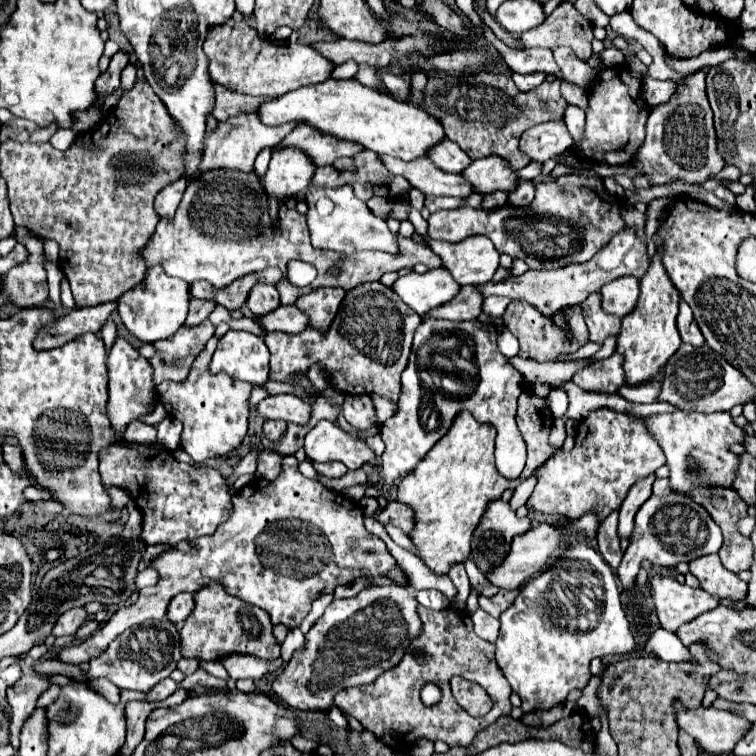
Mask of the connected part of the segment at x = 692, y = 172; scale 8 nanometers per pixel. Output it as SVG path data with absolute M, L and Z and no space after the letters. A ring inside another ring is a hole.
M704 70L684 76L684 82L676 84L676 92L670 96L668 102L650 108L652 114L648 116L646 122L646 138L640 146L636 162L632 162L640 172L644 172L650 178L650 184L656 184L658 178L660 178L658 184L668 184L674 180L686 184L702 184L704 180L708 180L710 176L718 174L724 168L716 148L712 108L706 98L704 80L706 80ZM672 132L676 132L678 136L672 136ZM654 172L656 172L656 180L652 176Z

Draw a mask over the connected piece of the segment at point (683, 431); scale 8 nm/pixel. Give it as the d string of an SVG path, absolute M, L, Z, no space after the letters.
M674 412L674 414L654 414L648 416L650 432L660 442L666 454L666 466L670 468L670 488L678 494L692 492L696 488L724 486L732 488L736 470L740 466L740 456L730 450L732 444L744 444L744 428L734 424L730 412Z

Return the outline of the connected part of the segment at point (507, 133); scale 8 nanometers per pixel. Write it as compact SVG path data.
M476 72L468 78L430 76L424 90L426 110L436 116L446 136L456 142L472 160L486 156L500 156L512 170L524 168L530 158L520 152L518 140L524 130L548 122L562 120L568 102L560 94L560 80L544 80L538 88L522 92L514 86L508 74Z

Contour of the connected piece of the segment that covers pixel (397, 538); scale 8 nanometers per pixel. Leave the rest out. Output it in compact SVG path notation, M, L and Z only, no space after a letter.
M386 524L386 532L388 532L390 538L392 538L398 546L402 546L404 550L408 550L408 552L414 552L414 550L416 550L414 542L412 542L400 528L396 528L396 526L392 526L392 524Z

